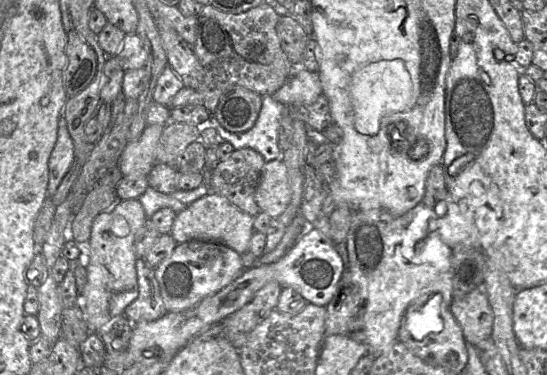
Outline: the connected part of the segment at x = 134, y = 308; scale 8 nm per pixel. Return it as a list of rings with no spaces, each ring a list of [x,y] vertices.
[[[144,258],[136,259],[138,297],[124,310],[131,322],[155,321],[167,313],[160,287],[155,277],[155,268],[147,265]]]

